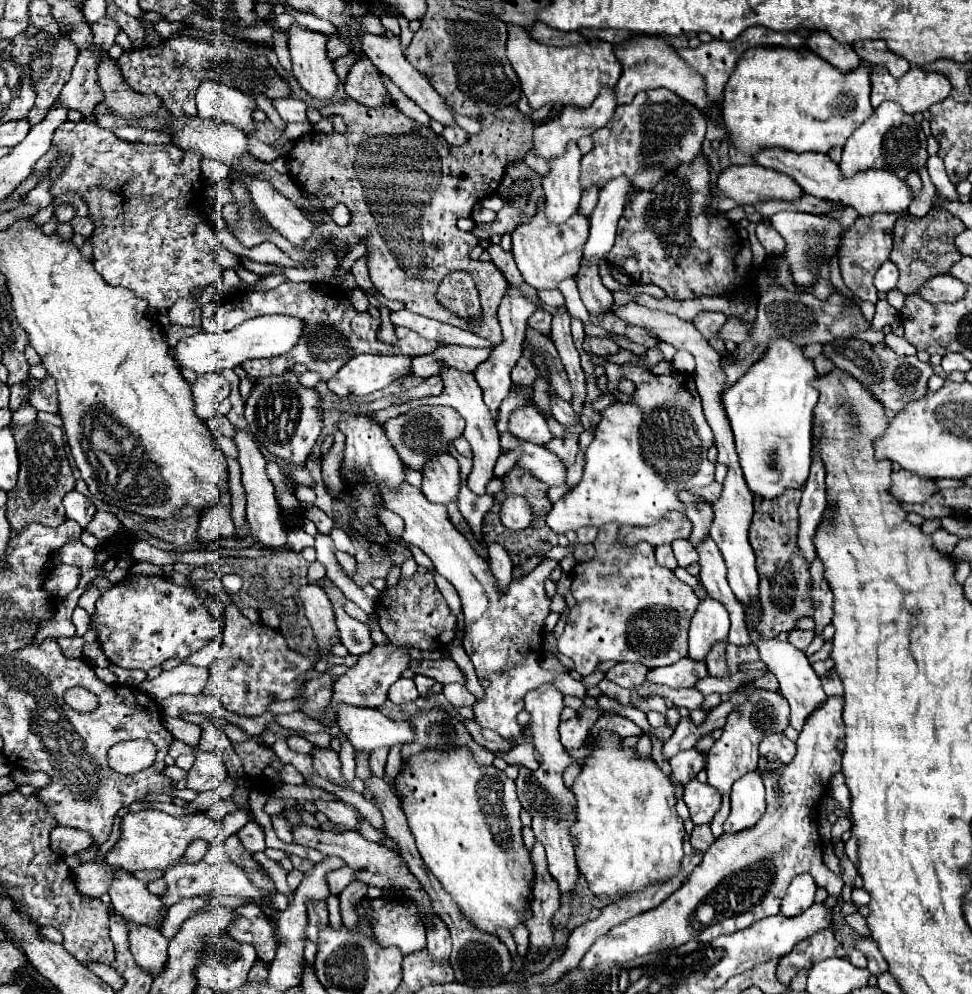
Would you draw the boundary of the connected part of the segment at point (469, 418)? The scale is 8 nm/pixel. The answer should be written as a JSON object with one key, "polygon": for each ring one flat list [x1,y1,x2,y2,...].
{"polygon":[[440,363,440,377,444,381,444,391,438,397,428,397,428,399,426,397,400,406,391,406,376,411,371,418,377,423,383,424,388,419,406,413,420,405,448,405,448,407,454,407,462,415,462,419,466,421,464,437,468,439,468,443,472,445,472,451,474,451,474,467,472,467,472,471,470,471,470,475,466,479,466,485,476,495,486,495,486,485,494,477,494,465,496,465,496,459,500,455,500,441,498,441,500,435,496,431,496,423,492,423,492,417,488,417,488,407,482,401,482,389,480,389,480,385,478,385,478,381,474,379,472,373,458,371,458,369,450,367,448,363]]}

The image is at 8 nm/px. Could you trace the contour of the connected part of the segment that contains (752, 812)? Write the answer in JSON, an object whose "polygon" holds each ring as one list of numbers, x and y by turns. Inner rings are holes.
{"polygon":[[758,771,742,775,732,785,732,811,724,823,724,831,736,833,740,829,752,827,766,809,764,803,764,783]]}

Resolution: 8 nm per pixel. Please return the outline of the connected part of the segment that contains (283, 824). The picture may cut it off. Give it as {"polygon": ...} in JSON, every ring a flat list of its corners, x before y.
{"polygon":[[272,815,272,825,274,825,276,835,278,835,278,839,280,839,280,841,284,841,284,843,294,843,288,821,284,821,284,819,280,819,280,817,274,817,274,815]]}

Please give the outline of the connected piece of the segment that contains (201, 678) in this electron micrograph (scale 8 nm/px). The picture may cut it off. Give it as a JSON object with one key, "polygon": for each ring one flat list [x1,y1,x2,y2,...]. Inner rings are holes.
{"polygon":[[182,663,170,671,162,671,156,679,142,681,138,687,156,701,162,701,172,693,188,693,188,695,202,693,206,683,208,683,208,667,194,667]]}

